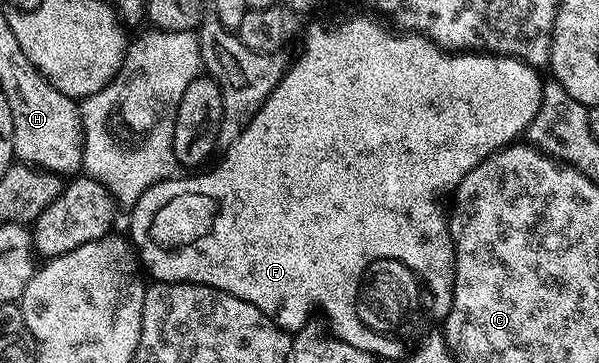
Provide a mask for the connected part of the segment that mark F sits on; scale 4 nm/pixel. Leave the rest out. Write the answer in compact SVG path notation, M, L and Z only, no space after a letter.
M363 17L337 25L334 29L311 30L305 37L305 54L286 69L277 89L271 91L253 121L247 123L243 132L224 150L225 158L214 169L206 168L201 171L206 173L198 177L177 175L143 191L141 200L136 201L131 210L131 244L134 250L139 251L140 264L147 267L148 276L153 276L154 282L191 281L244 297L247 303L268 313L270 319L286 331L300 330L305 323L301 321L307 320L309 313L318 309L329 320L328 332L332 336L343 343L363 347L369 340L363 325L357 325L357 317L353 317L353 284L361 274L361 265L365 265L369 257L387 255L402 257L415 269L421 269L437 297L437 310L448 313L453 306L453 240L449 234L446 197L454 192L455 186L469 174L469 170L483 163L486 155L497 152L510 144L511 139L520 138L517 136L526 132L527 123L539 109L542 82L533 81L534 66L519 63L513 57L447 55L444 49L438 49L434 41L392 32L381 30L375 22Z

